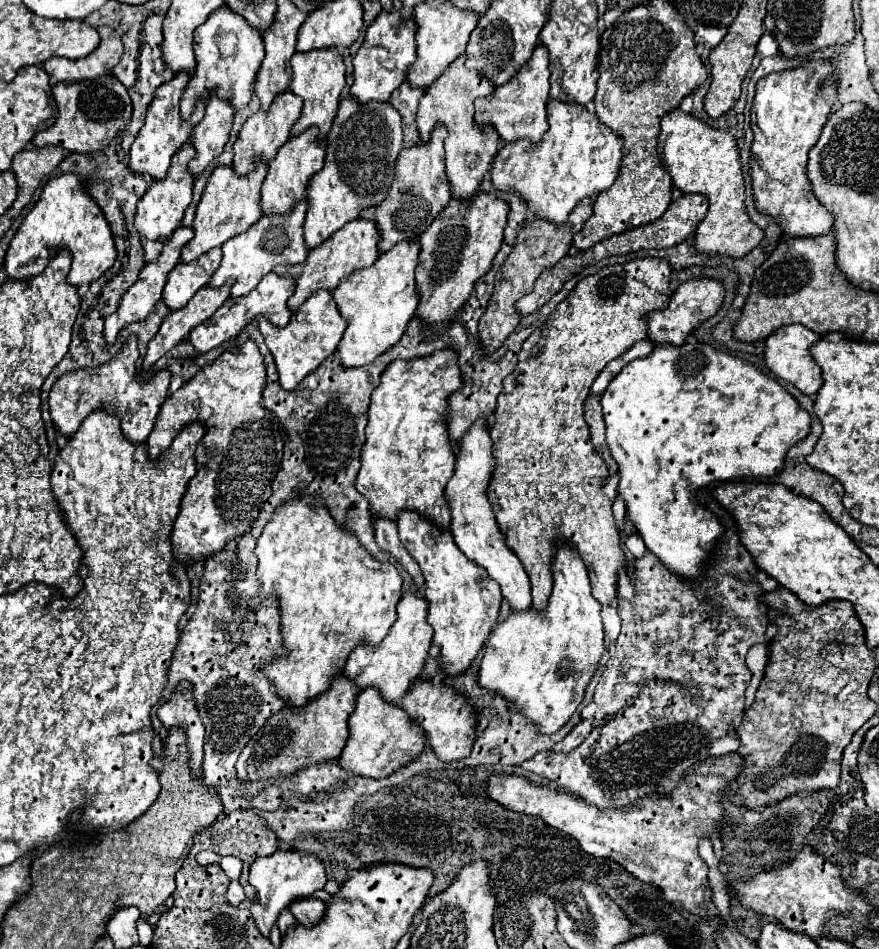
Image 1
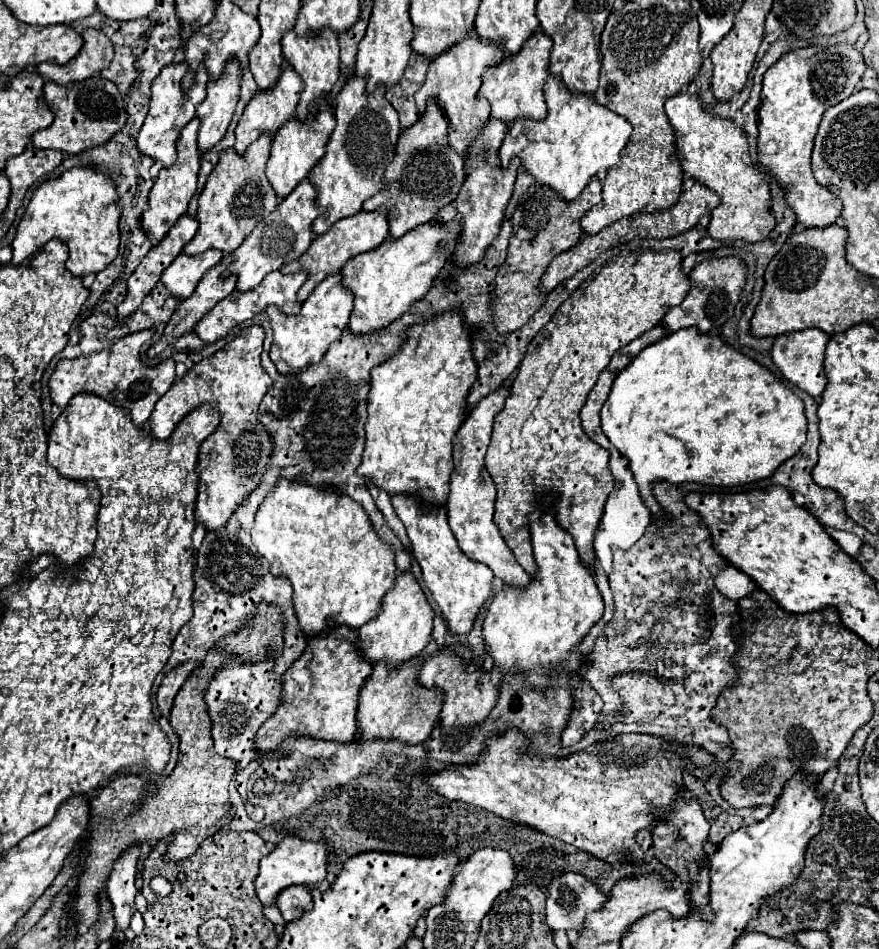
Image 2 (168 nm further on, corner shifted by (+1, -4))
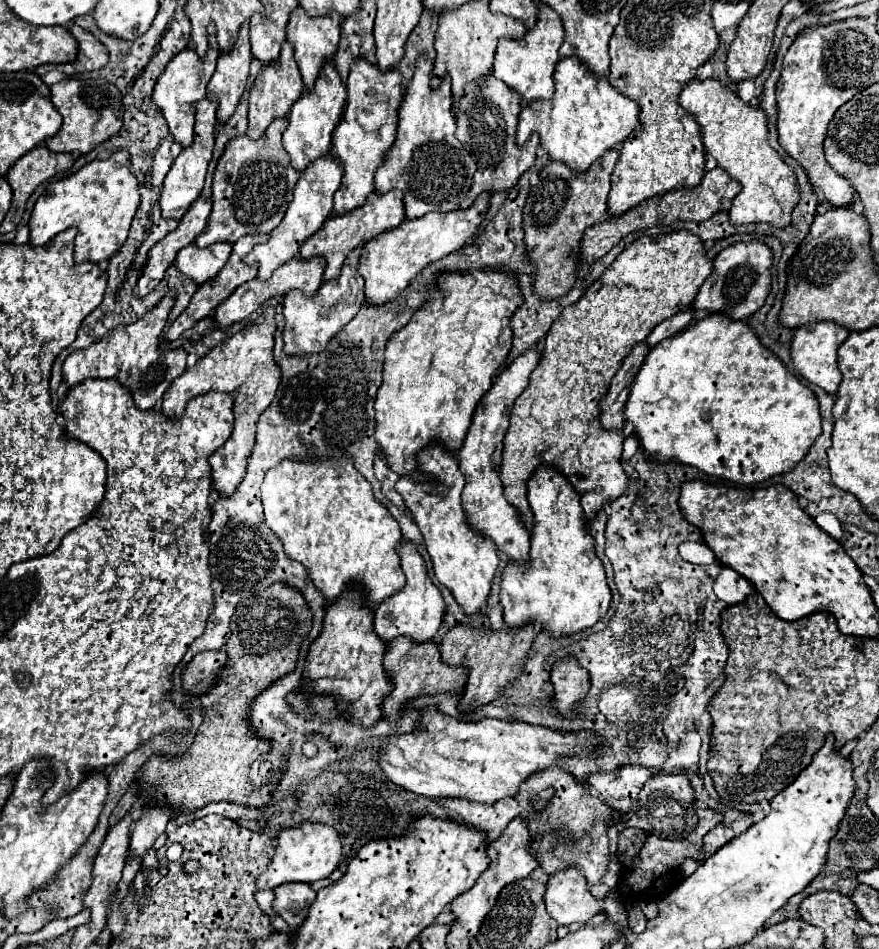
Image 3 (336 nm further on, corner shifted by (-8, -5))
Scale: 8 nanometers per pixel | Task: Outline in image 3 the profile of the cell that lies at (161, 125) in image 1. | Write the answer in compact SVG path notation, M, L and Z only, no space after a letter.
M214 24L208 26L208 54L206 58L198 58L198 54L192 48L186 48L184 52L178 52L164 68L164 72L158 76L156 86L154 86L154 104L162 110L162 114L166 116L168 128L174 136L176 142L180 142L182 146L190 146L192 138L194 138L194 102L202 100L206 96L206 84L210 80L210 76L216 70L216 60L220 54L218 42L216 42L216 28Z

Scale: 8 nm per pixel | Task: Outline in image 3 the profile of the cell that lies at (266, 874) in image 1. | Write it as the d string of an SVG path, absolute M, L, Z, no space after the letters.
M300 822L298 826L292 828L282 828L278 832L278 846L276 846L276 854L268 866L268 870L264 874L260 874L256 878L256 886L258 888L276 888L280 884L286 882L316 882L322 878L328 878L342 856L342 844L340 844L340 836L332 826L326 824L318 824L318 822Z

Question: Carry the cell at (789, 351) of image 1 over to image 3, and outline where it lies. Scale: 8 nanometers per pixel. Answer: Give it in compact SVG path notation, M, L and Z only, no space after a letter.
M812 322L806 326L800 326L794 330L794 340L792 340L792 360L798 370L808 382L824 388L826 392L834 394L842 382L842 374L838 370L838 346L846 340L850 332L834 322Z

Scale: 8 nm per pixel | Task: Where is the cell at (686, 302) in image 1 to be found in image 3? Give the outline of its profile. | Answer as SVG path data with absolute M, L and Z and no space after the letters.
M758 240L738 242L724 248L716 260L714 270L702 284L692 308L706 312L722 312L732 320L746 320L764 306L772 286L772 250Z

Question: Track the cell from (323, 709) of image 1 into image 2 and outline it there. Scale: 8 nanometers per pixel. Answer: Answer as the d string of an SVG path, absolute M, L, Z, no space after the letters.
M341 625L335 631L309 639L293 669L283 675L283 695L273 717L255 735L257 753L273 753L289 737L313 737L321 741L353 741L357 735L357 695L371 673L371 663L357 649L357 631Z

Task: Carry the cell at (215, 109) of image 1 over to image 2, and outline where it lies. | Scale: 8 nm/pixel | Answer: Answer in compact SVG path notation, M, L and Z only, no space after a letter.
M231 61L231 63L227 63L227 67L223 69L223 75L219 79L207 83L207 97L197 109L197 119L201 121L201 127L199 127L199 151L201 153L207 153L207 149L211 149L213 145L217 145L217 141L223 139L225 129L231 123L231 117L233 117L233 111L235 111L235 105L239 99L239 79L241 79L239 63Z

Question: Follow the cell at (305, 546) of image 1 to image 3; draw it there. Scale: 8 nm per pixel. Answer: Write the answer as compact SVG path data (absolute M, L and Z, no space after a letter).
M350 456L342 458L290 458L282 460L278 466L270 468L262 482L262 504L268 528L282 540L286 554L304 564L310 572L312 582L322 590L328 602L334 602L340 592L352 584L364 586L368 590L366 602L376 608L382 600L404 588L404 572L400 568L400 558L396 546L400 544L400 526L390 516L388 508L380 504L368 480L354 468Z

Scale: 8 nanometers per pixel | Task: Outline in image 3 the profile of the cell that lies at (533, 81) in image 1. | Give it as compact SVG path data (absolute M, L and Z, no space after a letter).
M538 2L538 20L534 28L530 28L522 38L512 40L512 38L502 38L498 42L496 58L494 58L494 76L506 82L512 90L516 90L522 96L522 102L532 102L532 100L548 100L554 96L554 66L560 60L560 46L564 42L564 30L562 30L562 20L550 6L544 2Z

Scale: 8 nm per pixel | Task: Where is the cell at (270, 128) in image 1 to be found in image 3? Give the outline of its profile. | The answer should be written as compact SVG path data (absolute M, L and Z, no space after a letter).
M284 42L278 60L274 60L272 64L266 64L254 80L254 86L250 90L250 100L248 100L248 132L246 134L254 140L260 138L272 120L288 116L292 104L300 98L302 92L304 92L304 82L302 82L298 64L294 60L294 48L288 42Z

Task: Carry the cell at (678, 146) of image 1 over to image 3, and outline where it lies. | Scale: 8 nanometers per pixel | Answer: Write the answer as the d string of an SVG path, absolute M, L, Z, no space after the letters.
M716 78L690 80L680 94L680 104L702 126L702 142L706 154L718 160L732 178L742 184L740 194L732 200L730 222L752 224L768 222L772 226L788 226L794 206L798 204L800 190L794 178L794 170L780 158L780 154L768 144L768 118L760 106L750 106L742 98L726 88Z

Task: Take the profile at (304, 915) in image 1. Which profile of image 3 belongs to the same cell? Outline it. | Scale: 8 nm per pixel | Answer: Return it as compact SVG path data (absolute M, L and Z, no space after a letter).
M282 884L274 888L274 896L274 912L282 916L292 930L296 930L306 920L316 892L310 888L310 884Z

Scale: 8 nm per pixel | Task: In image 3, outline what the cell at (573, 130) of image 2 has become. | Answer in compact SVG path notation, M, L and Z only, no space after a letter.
M564 58L556 64L554 82L556 82L556 88L554 88L552 100L534 100L522 108L518 116L518 126L516 126L516 144L524 144L530 138L530 134L536 132L540 136L540 146L548 152L552 160L562 160L572 170L584 172L606 150L624 142L630 136L630 132L640 124L638 102L622 96L618 90L614 90L614 86L606 78L598 78L590 68L586 68L586 64L582 64L576 58Z

